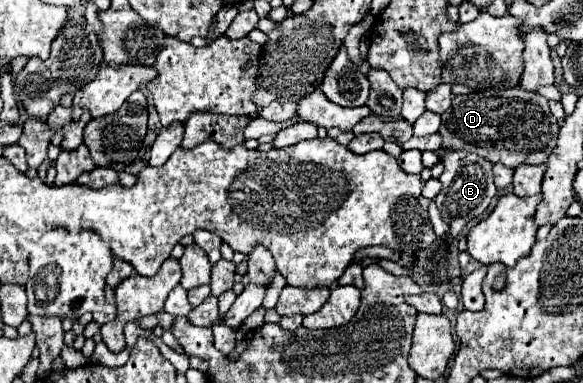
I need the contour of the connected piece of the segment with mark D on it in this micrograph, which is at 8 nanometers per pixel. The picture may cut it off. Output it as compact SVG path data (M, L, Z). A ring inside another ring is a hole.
M522 88L496 90L488 94L456 96L450 110L442 114L442 150L464 150L486 158L492 164L518 168L522 164L544 164L558 138L556 118L548 110L548 100Z

